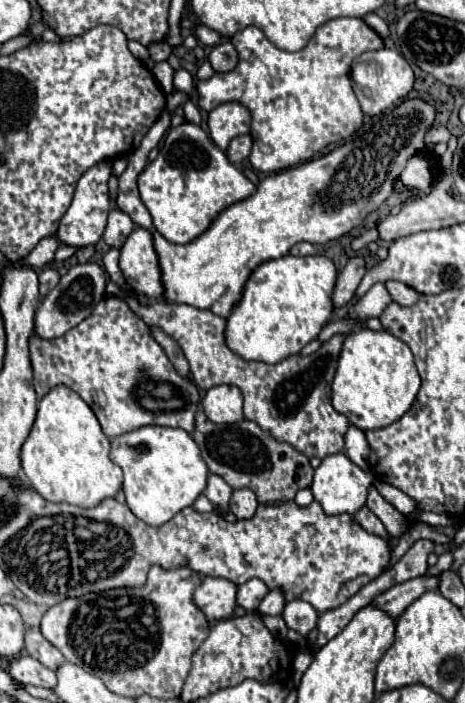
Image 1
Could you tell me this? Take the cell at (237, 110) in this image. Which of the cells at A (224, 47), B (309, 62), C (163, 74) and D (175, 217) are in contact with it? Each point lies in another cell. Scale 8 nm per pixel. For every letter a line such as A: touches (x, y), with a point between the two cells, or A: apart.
A: apart
B: touches (241, 105)
C: apart
D: touches (213, 141)

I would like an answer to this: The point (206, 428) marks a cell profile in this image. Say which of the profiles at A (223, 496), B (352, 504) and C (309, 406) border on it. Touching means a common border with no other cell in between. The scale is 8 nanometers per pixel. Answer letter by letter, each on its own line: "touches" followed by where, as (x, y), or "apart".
A: touches (223, 480)
B: touches (312, 478)
C: touches (276, 439)

